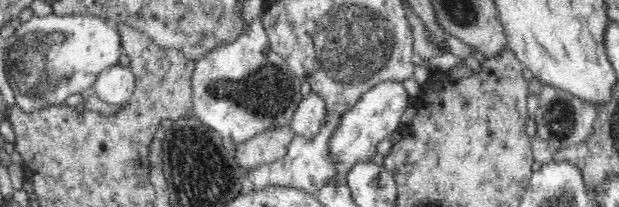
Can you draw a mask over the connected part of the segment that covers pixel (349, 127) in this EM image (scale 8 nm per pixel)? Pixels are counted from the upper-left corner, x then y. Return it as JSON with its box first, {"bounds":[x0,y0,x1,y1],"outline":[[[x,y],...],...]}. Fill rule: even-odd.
{"bounds":[332,80,411,175],"outline":[[[403,80],[382,81],[368,89],[356,105],[342,115],[340,127],[332,135],[332,155],[337,159],[337,173],[345,175],[355,162],[375,161],[377,144],[403,127],[401,117],[411,104]]]}

